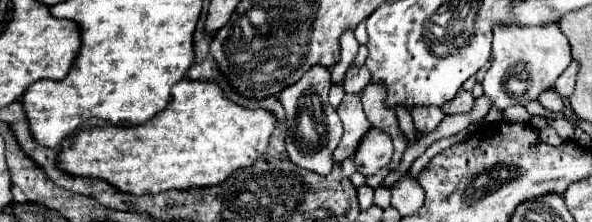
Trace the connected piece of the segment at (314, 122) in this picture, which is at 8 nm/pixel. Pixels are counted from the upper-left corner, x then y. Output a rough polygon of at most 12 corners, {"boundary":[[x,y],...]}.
{"boundary":[[313,66],[279,94],[285,150],[327,176],[343,124],[327,96],[329,70]]}

